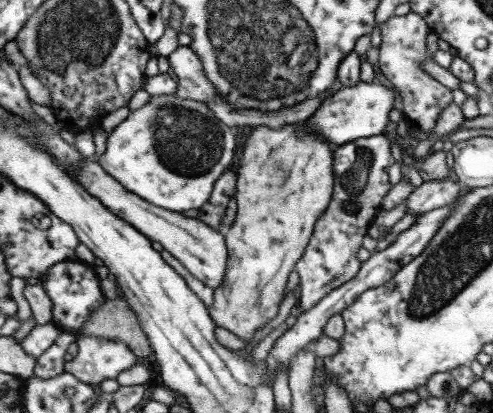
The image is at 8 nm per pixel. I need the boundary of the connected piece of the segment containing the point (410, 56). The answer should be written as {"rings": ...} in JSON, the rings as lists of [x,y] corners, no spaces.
{"rings":[[[410,11],[404,16],[390,17],[378,24],[382,42],[379,46],[379,67],[384,76],[392,82],[402,97],[403,115],[423,136],[436,127],[440,114],[448,104],[452,104],[452,89],[438,82],[430,73],[422,69],[422,62],[430,58],[428,54],[428,34],[430,27],[419,14]]]}

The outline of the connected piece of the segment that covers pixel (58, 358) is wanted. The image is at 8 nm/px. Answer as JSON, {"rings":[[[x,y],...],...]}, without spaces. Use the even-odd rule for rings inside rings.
{"rings":[[[60,333],[52,346],[36,359],[33,376],[48,380],[64,373],[64,363],[66,363],[64,356],[68,352],[68,346],[76,339],[74,333]]]}

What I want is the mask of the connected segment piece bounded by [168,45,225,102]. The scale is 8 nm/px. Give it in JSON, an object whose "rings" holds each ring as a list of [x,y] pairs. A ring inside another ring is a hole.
{"rings":[[[180,45],[168,56],[169,66],[178,78],[176,95],[200,102],[225,101],[216,85],[206,77],[200,57],[188,45]]]}

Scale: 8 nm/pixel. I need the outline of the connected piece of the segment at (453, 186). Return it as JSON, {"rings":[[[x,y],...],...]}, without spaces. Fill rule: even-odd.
{"rings":[[[449,177],[431,182],[424,181],[408,196],[406,212],[423,215],[425,212],[452,203],[458,197],[460,190],[462,187],[459,183],[453,182]]]}

